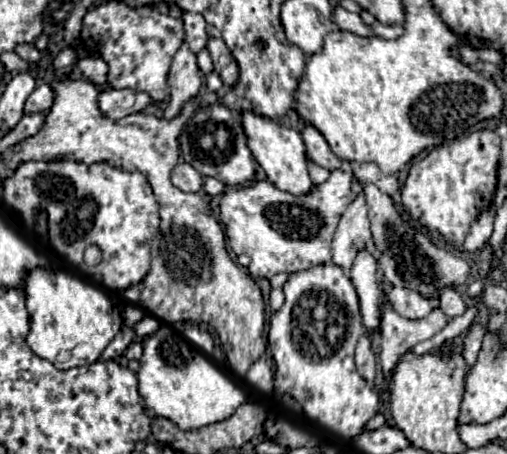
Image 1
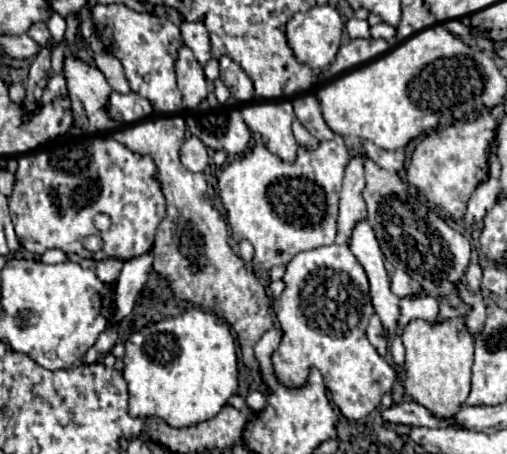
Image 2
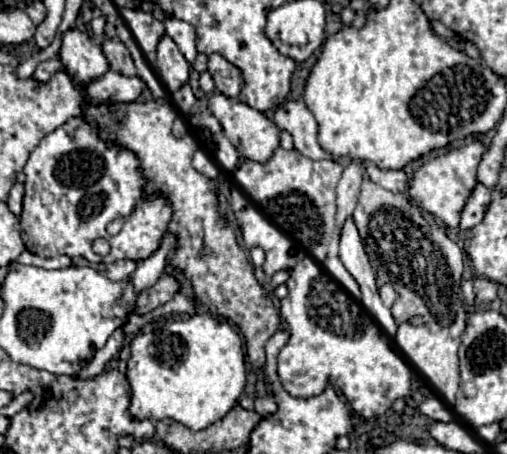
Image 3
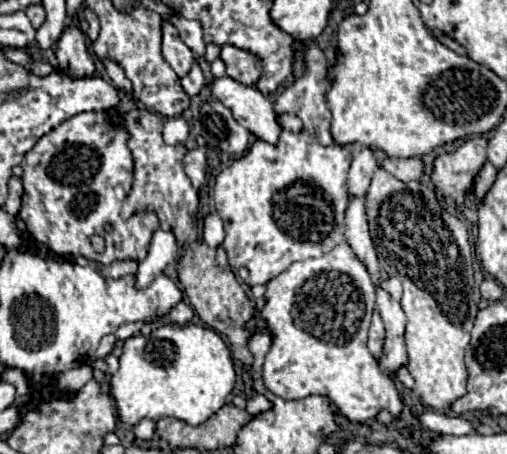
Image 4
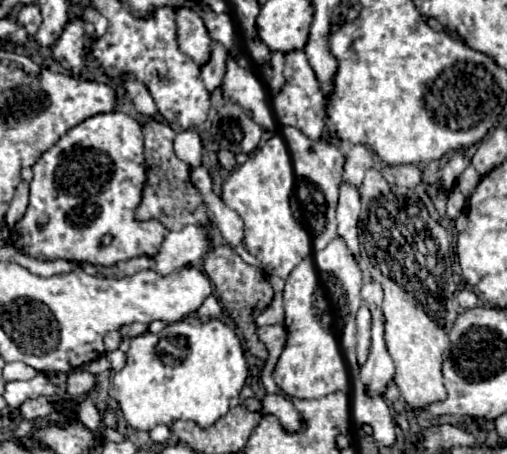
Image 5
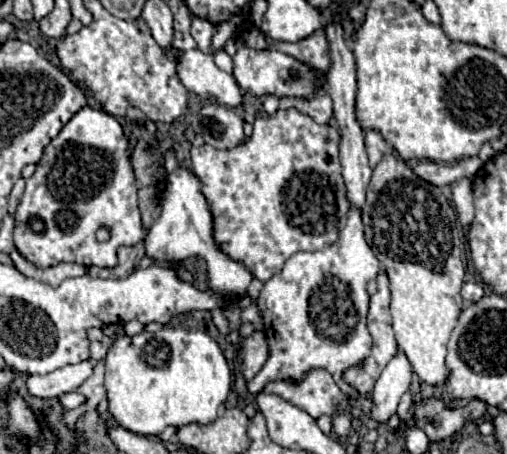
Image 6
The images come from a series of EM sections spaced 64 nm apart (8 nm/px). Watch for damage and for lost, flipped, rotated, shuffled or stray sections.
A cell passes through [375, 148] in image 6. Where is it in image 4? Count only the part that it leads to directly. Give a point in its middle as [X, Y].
[364, 164]

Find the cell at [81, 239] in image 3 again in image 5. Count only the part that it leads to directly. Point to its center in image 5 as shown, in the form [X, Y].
[86, 185]

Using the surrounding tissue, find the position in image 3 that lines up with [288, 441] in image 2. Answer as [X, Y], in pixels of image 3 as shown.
[297, 441]

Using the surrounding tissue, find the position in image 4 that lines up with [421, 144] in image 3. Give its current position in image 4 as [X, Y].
[430, 134]

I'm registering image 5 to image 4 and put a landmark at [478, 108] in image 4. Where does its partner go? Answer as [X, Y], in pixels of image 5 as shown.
[474, 109]

